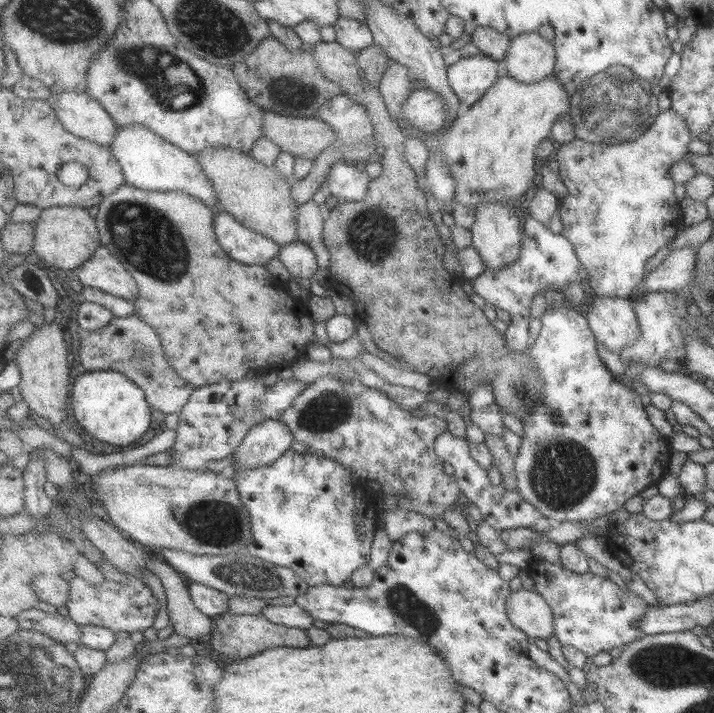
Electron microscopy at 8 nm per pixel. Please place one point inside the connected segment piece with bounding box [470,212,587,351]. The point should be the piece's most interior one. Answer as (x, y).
(548, 261)

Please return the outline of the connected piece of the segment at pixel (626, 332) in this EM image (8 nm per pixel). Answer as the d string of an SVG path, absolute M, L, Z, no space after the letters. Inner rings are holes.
M593 294L588 300L589 310L585 313L589 320L589 327L595 334L596 340L608 350L618 353L623 346L633 343L640 336L639 324L633 309L633 298L620 298Z

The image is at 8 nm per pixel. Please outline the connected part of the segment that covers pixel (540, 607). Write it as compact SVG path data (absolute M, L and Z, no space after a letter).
M534 588L512 591L506 605L514 626L530 638L547 640L555 634L552 609Z

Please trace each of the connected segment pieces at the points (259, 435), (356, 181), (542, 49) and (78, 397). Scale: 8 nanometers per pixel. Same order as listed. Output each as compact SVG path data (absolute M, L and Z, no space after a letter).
M280 419L266 420L264 425L252 429L251 434L235 454L233 467L244 469L260 469L270 466L282 459L296 442L292 429Z
M343 160L337 162L329 172L325 190L328 194L340 197L342 201L361 202L371 194L372 181L367 171Z
M528 32L511 38L502 73L522 84L532 84L554 75L555 62L553 41L538 32Z
M116 370L87 371L79 374L73 386L74 413L79 424L86 428L92 436L106 444L116 444L116 446L136 446L140 439L150 428L152 428L152 412L154 408L146 400L146 391L136 384L127 374Z

